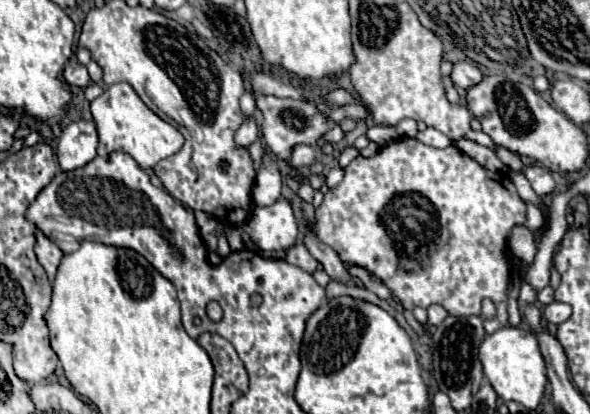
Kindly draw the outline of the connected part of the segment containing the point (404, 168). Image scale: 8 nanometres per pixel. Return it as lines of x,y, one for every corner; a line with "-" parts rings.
402,137
398,141
392,141
388,145
384,145
374,157
362,157
358,155
346,169
344,169
344,181
336,187
330,189
324,197
324,203
316,209
316,217
312,223
312,231
316,231
318,239
324,241
326,245
330,245
346,263
354,263
360,267
366,267
368,271
374,273
374,277
378,281
382,281
386,287
390,287
402,301
404,307
412,309
414,305
420,307
428,307
428,305
442,305
450,315
456,317
468,317
468,315
480,315
480,303
484,297
490,297
496,307
498,307
498,315
494,319
486,319
484,321
484,329
488,333
494,333
502,327
508,325
508,313
506,313
506,303
504,297
508,291
508,283
510,283
510,259
508,259
508,237
512,233
512,229
516,225
524,225
526,223
526,203
518,197
518,191
514,187
514,183
510,181
510,177
502,175
490,175
490,171
486,171
480,163
476,163
472,157
468,157
466,153
462,153
460,149
456,149
454,145
446,147
446,149
436,149
436,147
428,147
424,143
420,143
418,139
410,139
410,137

